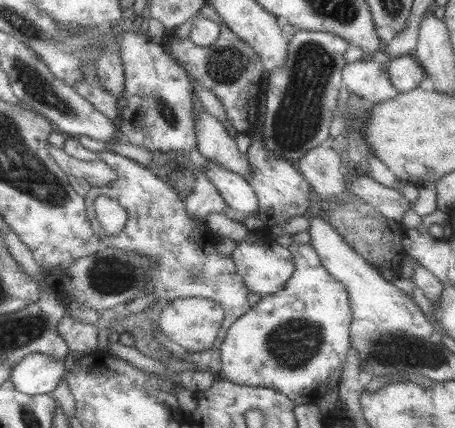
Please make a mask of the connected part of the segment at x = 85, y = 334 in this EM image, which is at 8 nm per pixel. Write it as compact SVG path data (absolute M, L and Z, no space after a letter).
M70 307L67 308L66 316L60 321L60 334L67 339L71 351L86 353L93 356L99 352L101 333L90 323L72 318Z

